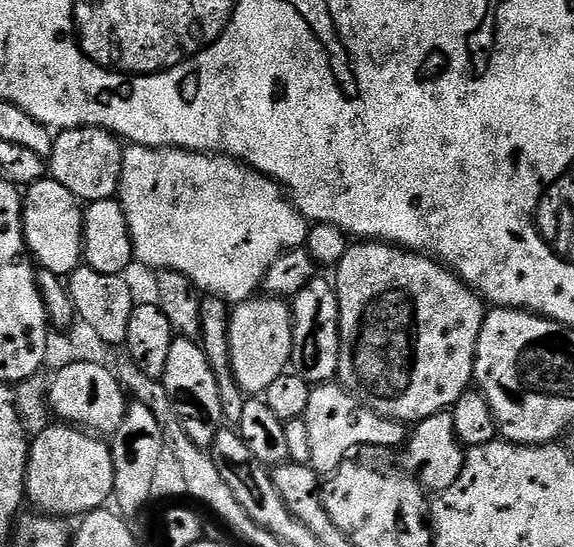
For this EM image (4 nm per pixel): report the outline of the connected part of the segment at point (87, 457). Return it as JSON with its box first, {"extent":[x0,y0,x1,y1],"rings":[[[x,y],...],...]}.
{"extent":[25,422,114,518],"rings":[[[52,422],[31,439],[25,499],[31,500],[39,513],[78,518],[103,507],[113,496],[114,463],[105,439],[65,422]]]}

